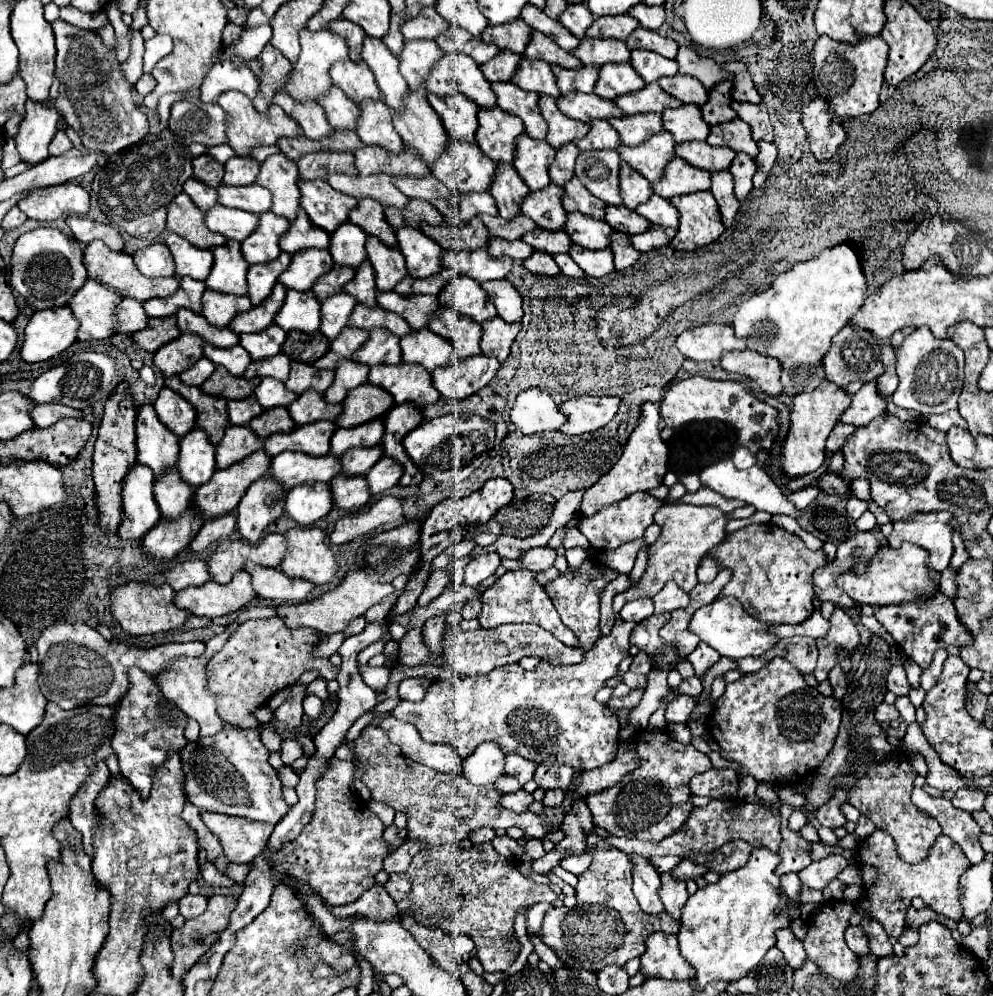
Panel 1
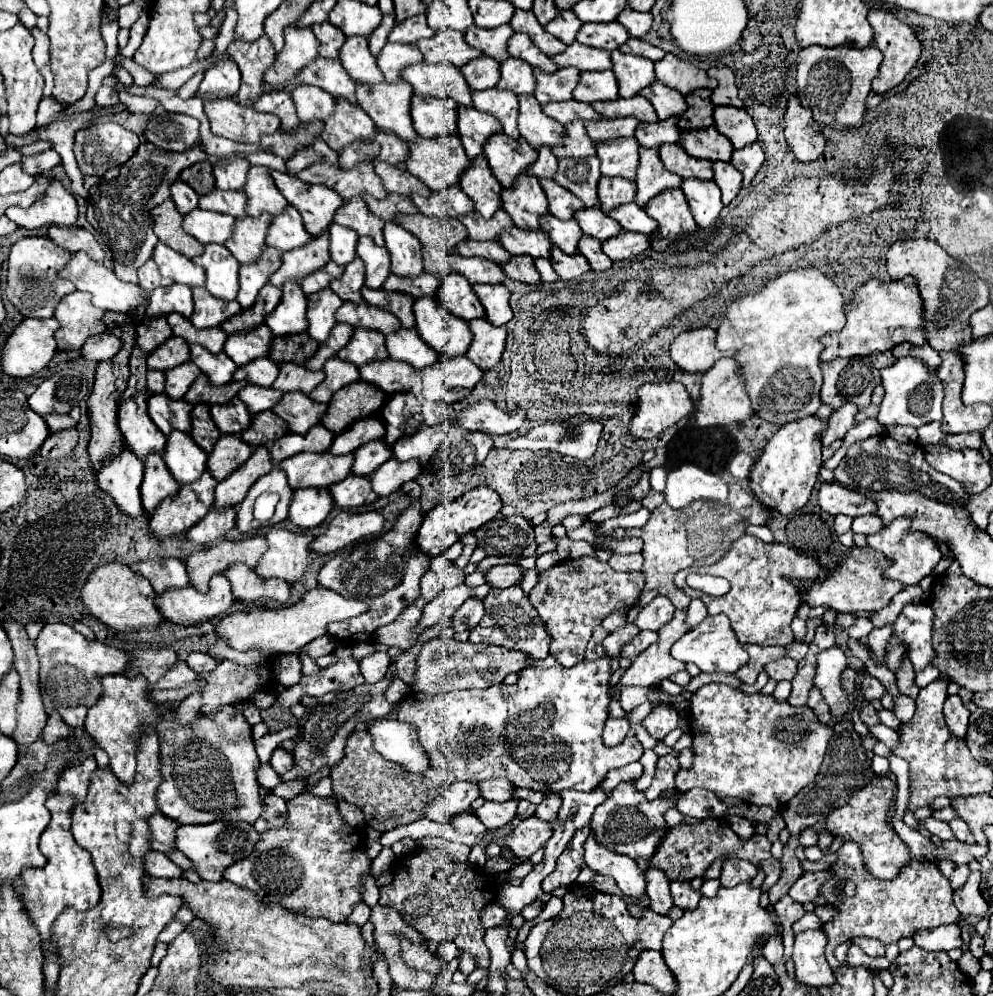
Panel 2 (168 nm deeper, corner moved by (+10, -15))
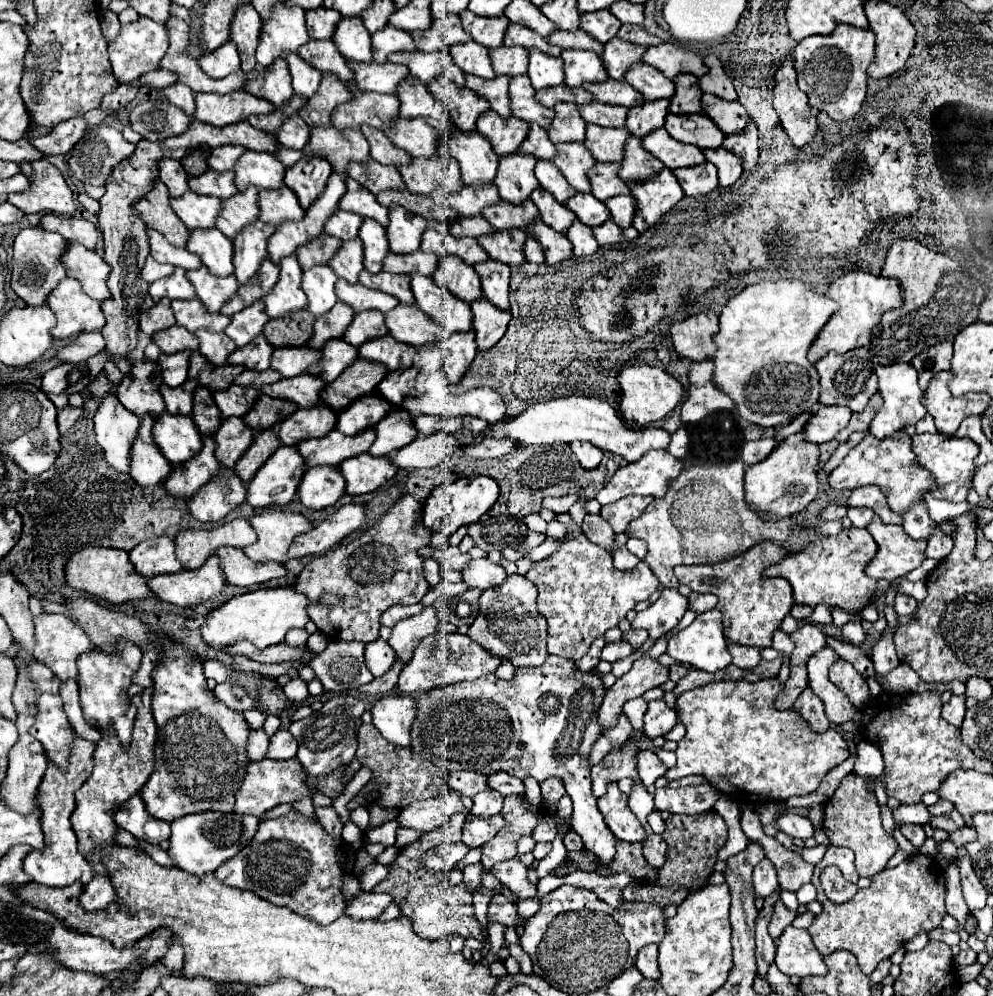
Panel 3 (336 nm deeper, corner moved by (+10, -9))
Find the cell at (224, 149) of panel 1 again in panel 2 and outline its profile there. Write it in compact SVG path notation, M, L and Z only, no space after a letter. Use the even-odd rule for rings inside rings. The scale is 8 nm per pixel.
M272 171L276 187L294 205L304 221L304 229L310 235L322 235L324 229L332 223L336 209L344 203L344 199L324 185L304 183L288 173Z

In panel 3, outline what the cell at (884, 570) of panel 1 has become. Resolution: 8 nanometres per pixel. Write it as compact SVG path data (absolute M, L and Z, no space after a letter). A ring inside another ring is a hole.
M852 527L844 529L836 537L818 537L802 551L796 551L786 559L782 559L780 563L768 567L764 575L788 579L794 589L796 603L812 607L816 607L818 603L826 603L826 605L838 605L846 611L854 611L866 607L876 595L878 581L870 579L864 573L866 565L876 557L876 553L878 545L876 541L872 541L872 535L866 529Z

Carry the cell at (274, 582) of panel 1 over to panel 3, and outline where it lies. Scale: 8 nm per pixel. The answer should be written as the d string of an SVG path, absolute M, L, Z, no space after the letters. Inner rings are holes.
M224 547L224 549L218 549L216 555L220 559L220 567L222 567L228 583L238 585L238 587L260 585L264 581L270 581L270 579L284 577L286 575L284 565L274 565L274 563L258 565L258 563L250 561L244 555L242 549Z

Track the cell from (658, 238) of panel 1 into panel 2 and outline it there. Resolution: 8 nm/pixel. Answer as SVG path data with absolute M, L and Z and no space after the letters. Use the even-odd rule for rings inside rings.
M622 231L616 237L610 237L602 243L602 251L612 259L612 261L622 261L636 257L638 253L646 251L650 247L650 237L642 233L630 233Z

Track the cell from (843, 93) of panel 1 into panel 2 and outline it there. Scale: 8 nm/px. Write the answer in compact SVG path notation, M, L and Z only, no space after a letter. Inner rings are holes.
M812 45L798 53L798 95L802 97L802 105L812 109L812 117L816 123L822 123L822 127L832 129L848 129L848 127L860 127L862 117L866 111L866 97L870 93L870 81L876 77L880 67L880 51L870 45L866 49L854 49L850 45L842 47L820 47Z

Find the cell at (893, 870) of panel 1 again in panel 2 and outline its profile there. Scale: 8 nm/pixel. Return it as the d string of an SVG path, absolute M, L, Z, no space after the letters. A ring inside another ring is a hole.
M846 841L838 849L836 855L838 855L838 859L830 867L830 871L834 871L834 875L830 879L826 879L826 883L822 885L822 891L820 891L826 905L838 909L838 913L828 923L822 925L822 931L828 937L826 961L832 969L838 967L834 949L854 937L872 937L872 939L878 939L884 945L888 945L888 943L898 943L898 939L902 939L902 937L912 937L920 929L934 929L940 925L960 923L962 915L954 907L950 883L940 873L936 863L912 859L906 867L902 867L902 871L898 873L896 879L878 881L866 871L866 867L862 863L860 847L856 843ZM850 880L854 881L856 885L855 896L845 896L844 901L840 901L834 895L834 887Z

